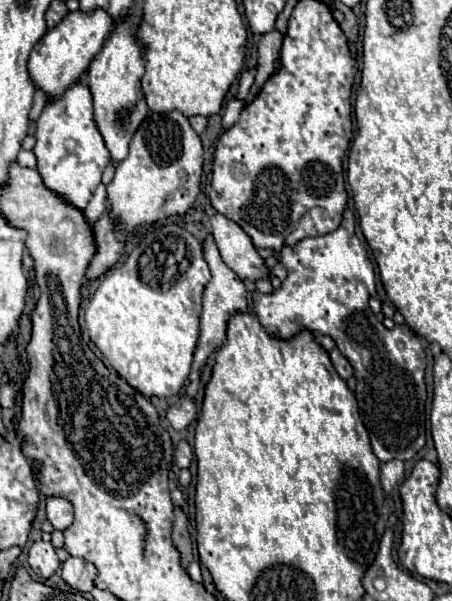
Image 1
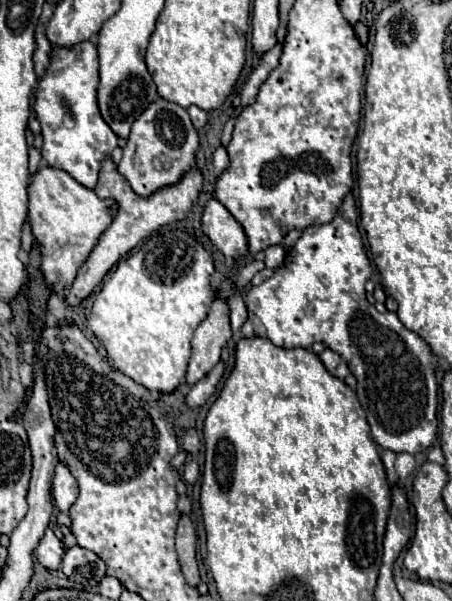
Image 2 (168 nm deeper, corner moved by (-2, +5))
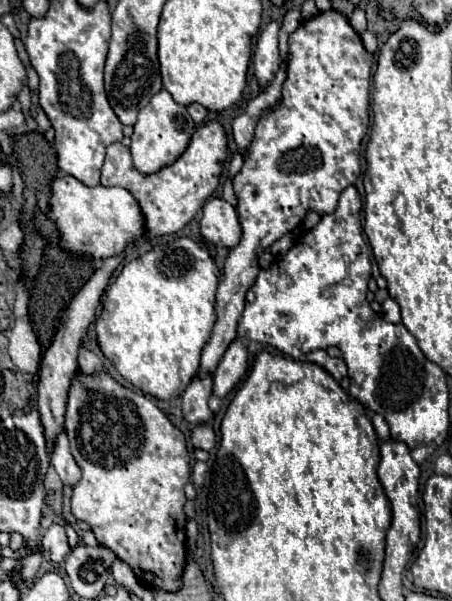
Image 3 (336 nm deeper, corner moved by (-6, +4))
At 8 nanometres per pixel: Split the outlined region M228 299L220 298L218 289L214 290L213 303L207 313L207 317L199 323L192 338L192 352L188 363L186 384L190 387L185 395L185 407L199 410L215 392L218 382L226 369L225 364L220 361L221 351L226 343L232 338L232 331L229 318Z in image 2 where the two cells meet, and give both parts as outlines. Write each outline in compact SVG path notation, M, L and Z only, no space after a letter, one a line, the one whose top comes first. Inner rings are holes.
M215 289L207 317L199 323L194 332L186 374L186 384L189 387L200 382L201 378L221 362L221 351L232 338L227 301L228 299L220 298L218 289Z
M220 362L201 378L200 382L191 386L190 390L187 391L187 395L185 395L185 407L196 410L199 410L201 406L203 407L214 394L215 388L218 382L221 381L225 369L225 364Z

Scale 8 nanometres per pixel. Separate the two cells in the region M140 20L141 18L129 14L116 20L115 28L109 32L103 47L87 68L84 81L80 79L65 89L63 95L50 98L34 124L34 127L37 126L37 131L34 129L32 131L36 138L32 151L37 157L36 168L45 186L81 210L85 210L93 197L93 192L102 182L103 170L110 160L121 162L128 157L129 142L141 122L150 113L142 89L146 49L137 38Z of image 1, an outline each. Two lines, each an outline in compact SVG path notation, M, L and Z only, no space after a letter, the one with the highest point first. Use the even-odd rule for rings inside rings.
M126 14L116 20L115 28L87 68L84 81L93 96L94 121L105 140L110 158L121 162L128 157L129 142L150 109L142 89L145 74L145 47L137 38L141 18Z
M80 79L65 89L63 95L50 98L36 119L32 133L36 138L32 151L36 155L37 171L51 191L85 210L93 192L102 182L103 170L110 163L110 153L94 121L93 96L88 84Z

